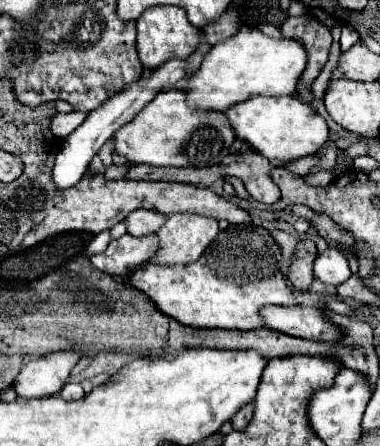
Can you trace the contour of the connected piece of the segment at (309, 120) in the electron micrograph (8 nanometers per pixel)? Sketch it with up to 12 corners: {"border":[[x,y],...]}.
{"border":[[294,96],[224,110],[236,138],[268,160],[298,160],[328,140]]}

